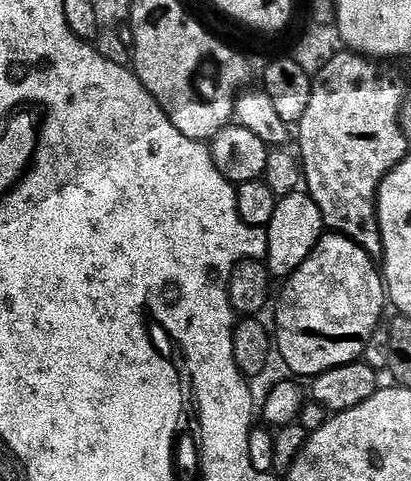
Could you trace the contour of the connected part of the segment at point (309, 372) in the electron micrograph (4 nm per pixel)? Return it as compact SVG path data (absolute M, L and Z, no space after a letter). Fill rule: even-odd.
M333 232L323 233L316 248L300 264L300 268L291 274L282 295L277 295L278 311L274 314L276 332L276 354L286 361L286 366L299 379L313 380L318 375L337 366L359 361L363 357L370 337L378 330L383 321L382 309L388 306L388 291L383 275L374 267L375 259L351 238Z

